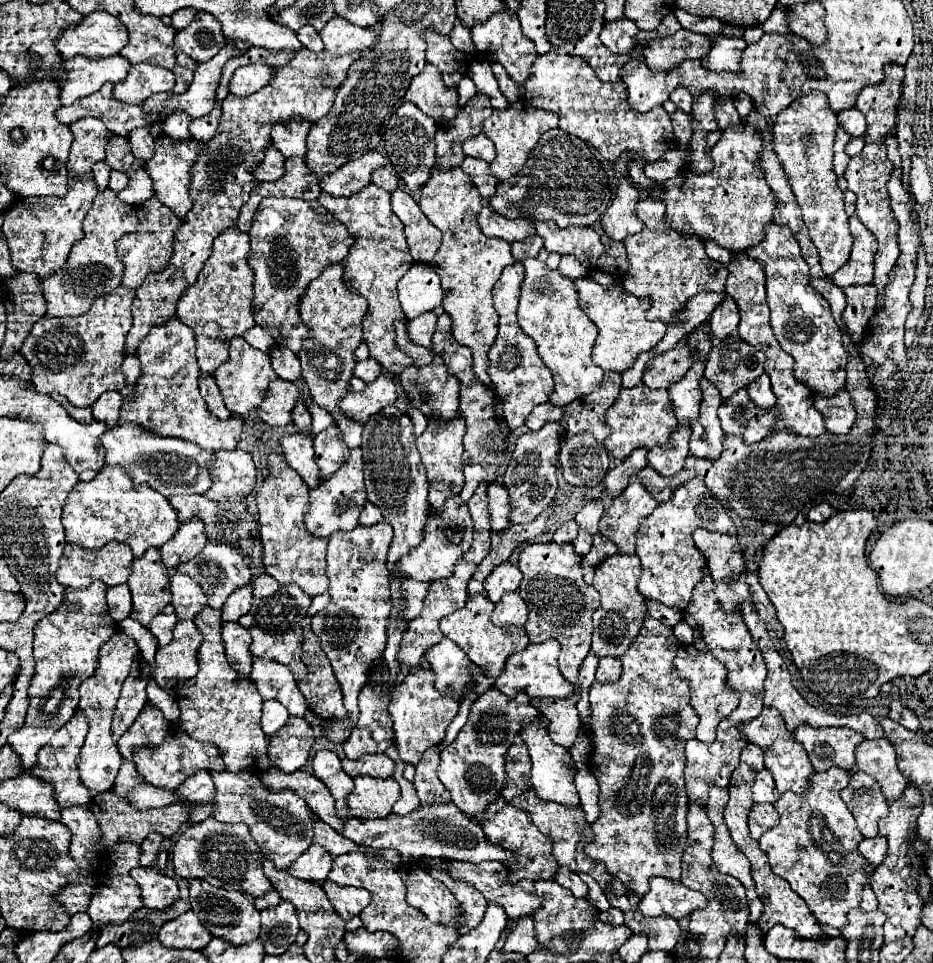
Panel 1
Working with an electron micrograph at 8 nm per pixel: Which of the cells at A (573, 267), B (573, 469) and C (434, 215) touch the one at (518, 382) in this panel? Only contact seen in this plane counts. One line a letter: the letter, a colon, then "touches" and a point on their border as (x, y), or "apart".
A: apart
B: apart
C: touches (497, 323)

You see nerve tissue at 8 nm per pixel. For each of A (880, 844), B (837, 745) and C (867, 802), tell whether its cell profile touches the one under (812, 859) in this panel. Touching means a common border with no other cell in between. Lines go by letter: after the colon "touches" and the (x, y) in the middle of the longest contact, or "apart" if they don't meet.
A: touches (862, 856)
B: touches (831, 767)
C: touches (848, 808)

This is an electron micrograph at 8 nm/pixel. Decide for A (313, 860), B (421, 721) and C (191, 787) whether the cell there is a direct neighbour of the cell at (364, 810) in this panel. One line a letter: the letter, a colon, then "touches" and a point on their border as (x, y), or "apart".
A: apart
B: apart
C: apart

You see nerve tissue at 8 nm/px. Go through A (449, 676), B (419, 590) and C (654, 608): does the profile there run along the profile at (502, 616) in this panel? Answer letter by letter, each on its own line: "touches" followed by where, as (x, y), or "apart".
A: apart
B: apart
C: apart

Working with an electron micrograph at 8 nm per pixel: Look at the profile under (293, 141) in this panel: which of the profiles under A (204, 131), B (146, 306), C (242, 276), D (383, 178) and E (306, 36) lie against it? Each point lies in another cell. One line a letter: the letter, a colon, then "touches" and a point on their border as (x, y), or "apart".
A: apart
B: touches (284, 121)
C: apart
D: apart
E: apart

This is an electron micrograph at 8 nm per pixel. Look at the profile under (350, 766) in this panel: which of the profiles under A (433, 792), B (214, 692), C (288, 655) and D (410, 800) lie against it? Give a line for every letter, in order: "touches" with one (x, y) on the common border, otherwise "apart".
A: apart
B: apart
C: apart
D: touches (392, 761)

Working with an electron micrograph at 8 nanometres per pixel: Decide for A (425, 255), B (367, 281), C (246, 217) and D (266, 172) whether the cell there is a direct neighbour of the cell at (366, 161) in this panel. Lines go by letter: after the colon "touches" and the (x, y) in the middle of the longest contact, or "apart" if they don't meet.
A: apart
B: touches (344, 196)
C: touches (319, 186)
D: apart

